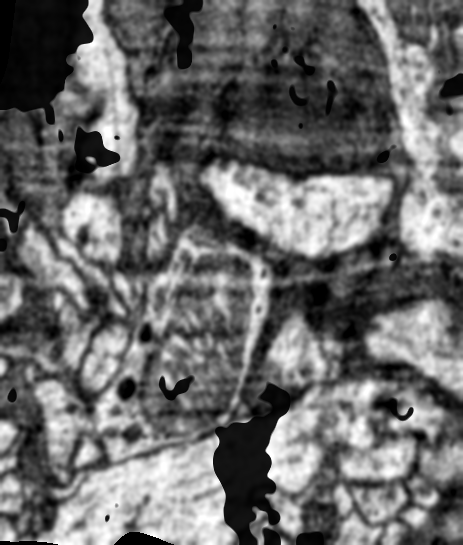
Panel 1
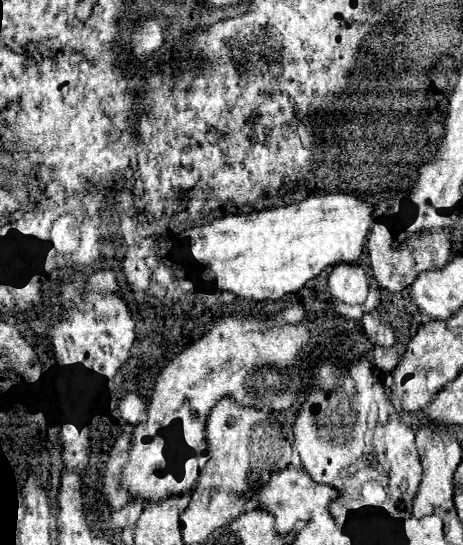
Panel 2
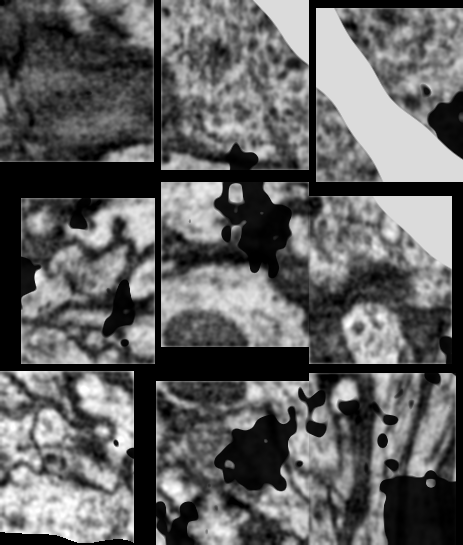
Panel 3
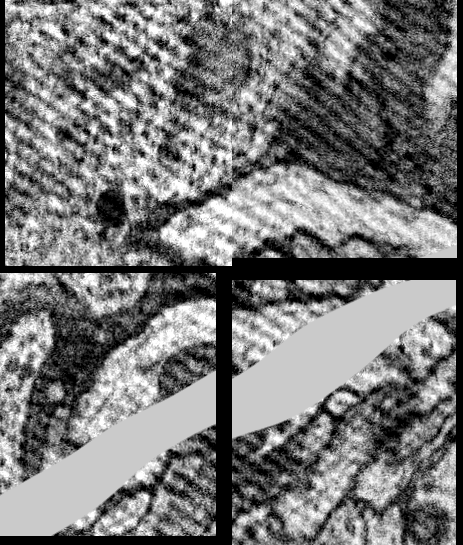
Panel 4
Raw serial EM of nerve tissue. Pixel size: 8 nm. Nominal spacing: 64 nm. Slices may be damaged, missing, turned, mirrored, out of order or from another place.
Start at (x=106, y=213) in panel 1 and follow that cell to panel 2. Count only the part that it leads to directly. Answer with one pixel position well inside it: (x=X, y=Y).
(x=442, y=293)

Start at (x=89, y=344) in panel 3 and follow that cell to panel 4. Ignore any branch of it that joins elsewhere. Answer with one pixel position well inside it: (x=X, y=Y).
(x=342, y=400)

